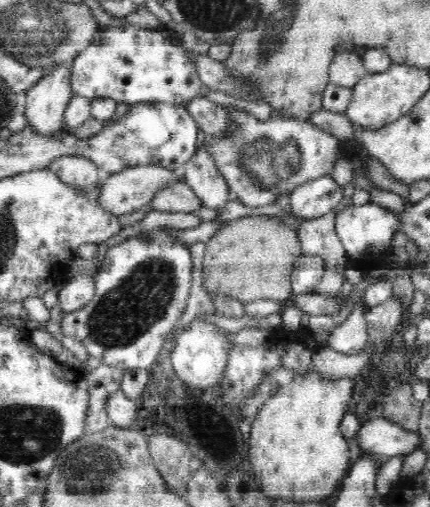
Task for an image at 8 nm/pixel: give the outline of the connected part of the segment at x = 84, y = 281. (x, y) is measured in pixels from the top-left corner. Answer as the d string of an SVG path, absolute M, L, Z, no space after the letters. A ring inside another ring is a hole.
M72 275L58 291L58 303L63 312L74 312L93 299L96 282L91 275Z

